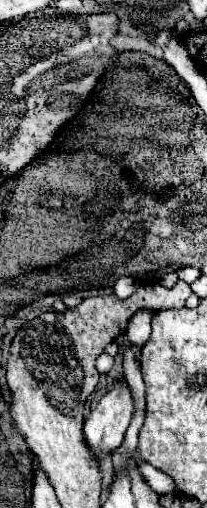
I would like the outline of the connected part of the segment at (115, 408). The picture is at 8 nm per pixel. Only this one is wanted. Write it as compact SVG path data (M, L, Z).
M116 380L114 388L84 420L82 434L96 460L112 454L122 444L124 432L132 418L132 410L134 406L128 386Z

